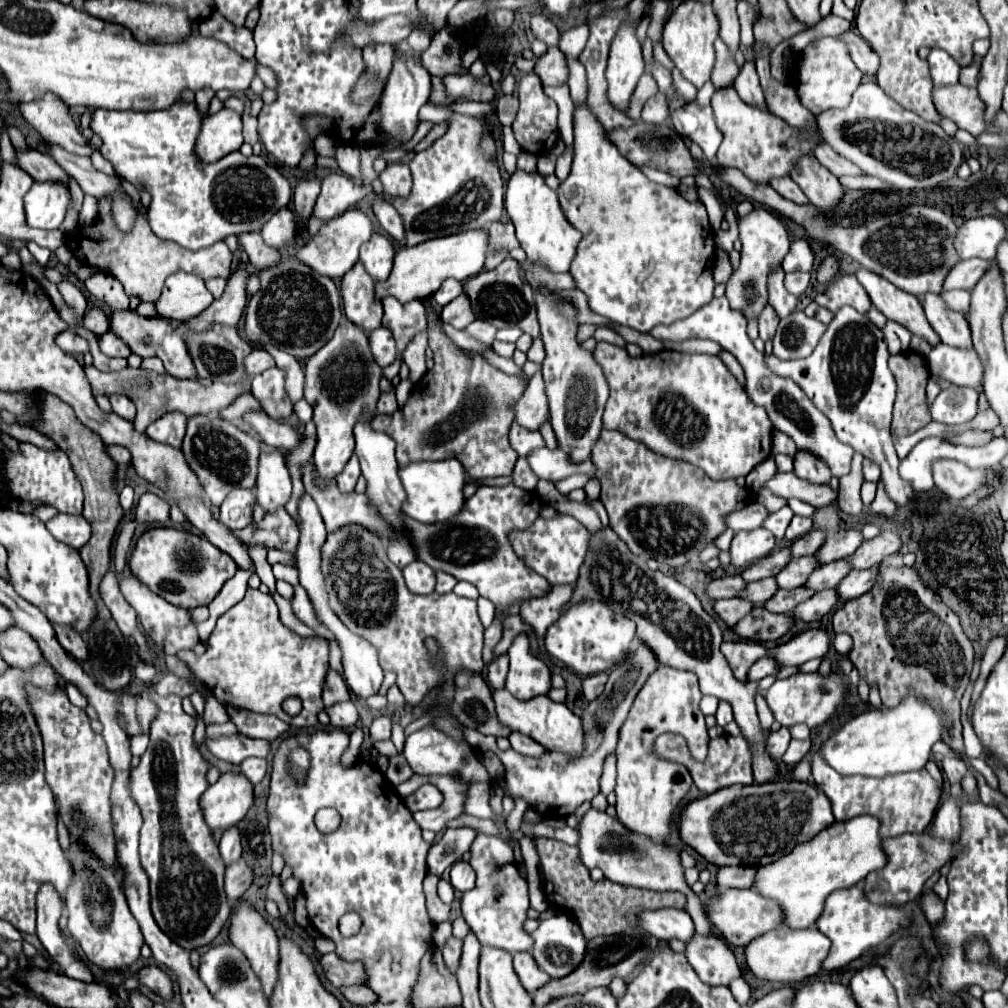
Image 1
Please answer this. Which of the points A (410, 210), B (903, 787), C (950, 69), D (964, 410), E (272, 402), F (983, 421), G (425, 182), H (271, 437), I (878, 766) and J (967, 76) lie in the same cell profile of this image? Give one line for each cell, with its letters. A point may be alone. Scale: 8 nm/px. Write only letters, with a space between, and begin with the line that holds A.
A G
B
C
D
E
F
H
I
J

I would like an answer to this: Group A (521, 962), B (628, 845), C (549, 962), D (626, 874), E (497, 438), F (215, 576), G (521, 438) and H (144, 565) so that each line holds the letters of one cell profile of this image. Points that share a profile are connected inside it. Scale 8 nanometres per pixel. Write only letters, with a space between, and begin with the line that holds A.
A
B D
C
E
F H
G

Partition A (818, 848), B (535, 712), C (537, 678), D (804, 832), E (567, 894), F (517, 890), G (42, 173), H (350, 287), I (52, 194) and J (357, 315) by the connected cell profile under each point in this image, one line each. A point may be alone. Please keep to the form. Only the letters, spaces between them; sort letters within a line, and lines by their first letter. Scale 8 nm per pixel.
A
B
C
D
E
F
G
H J
I

